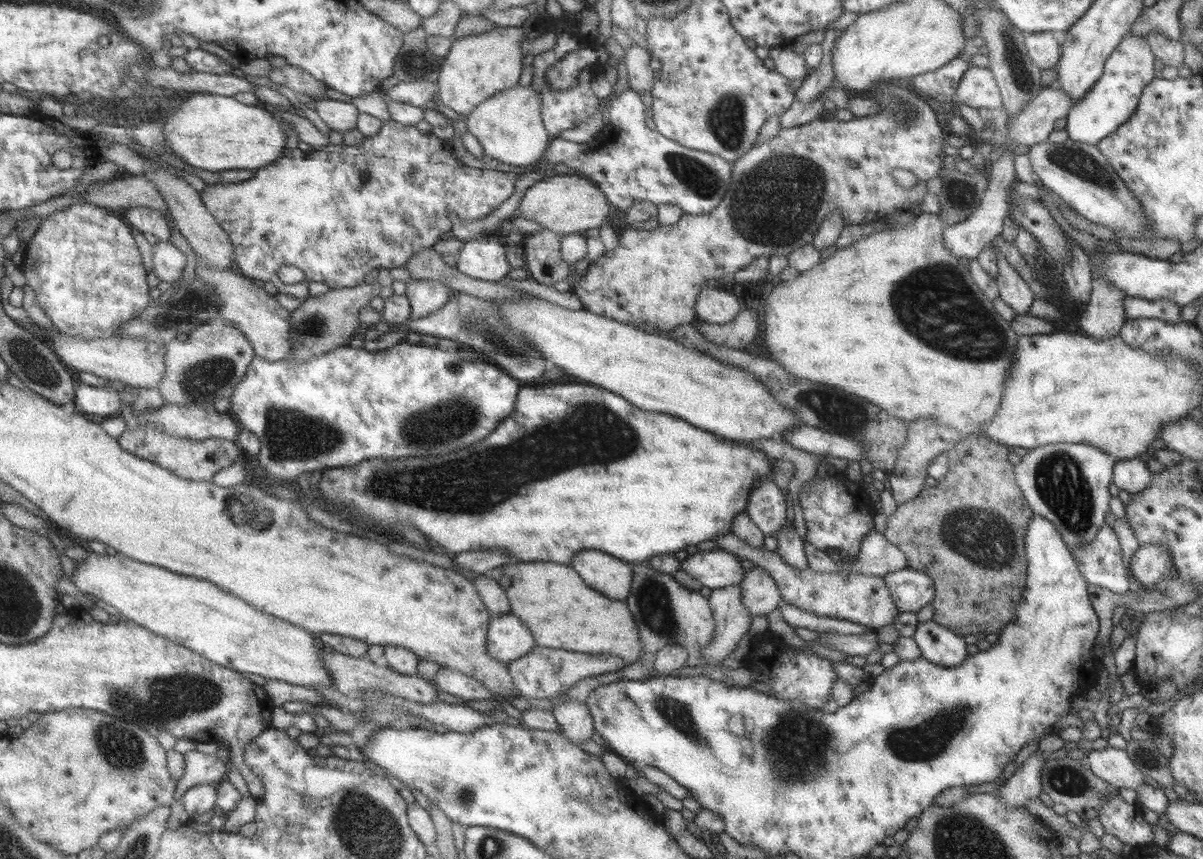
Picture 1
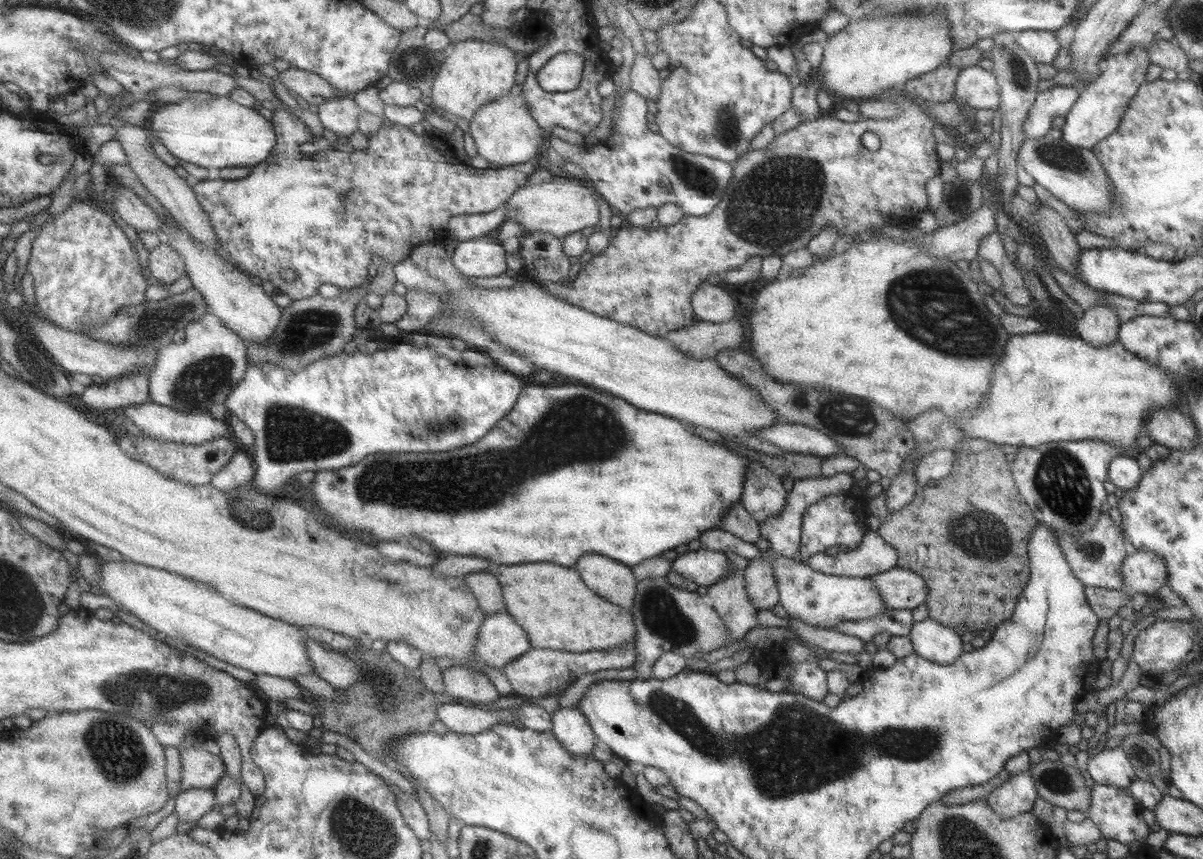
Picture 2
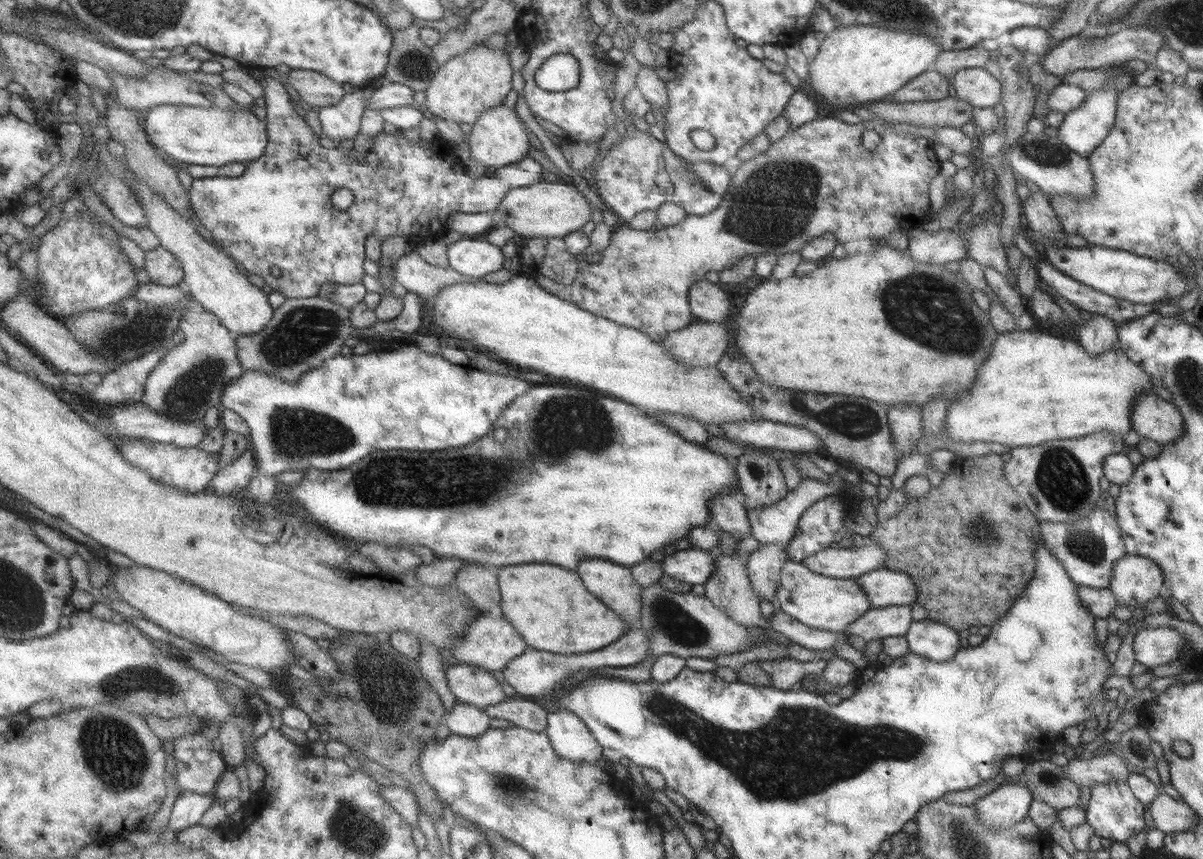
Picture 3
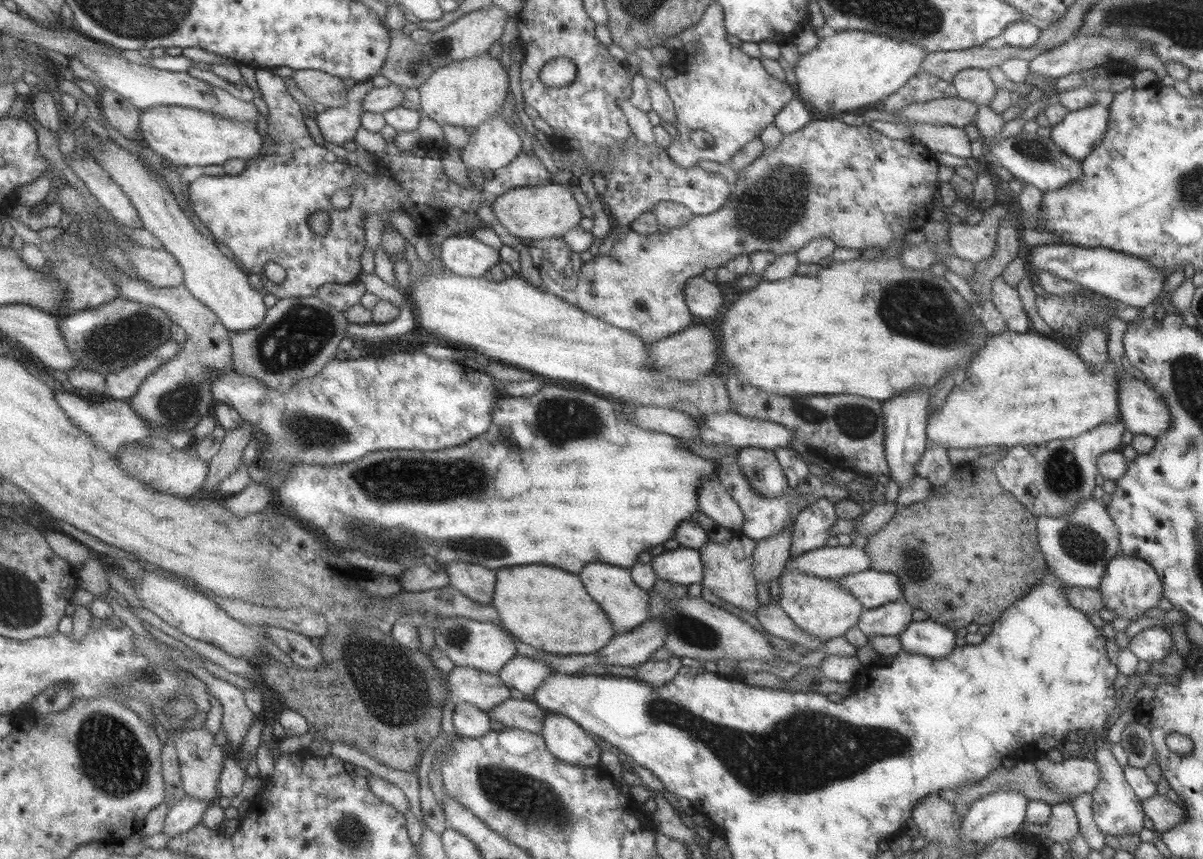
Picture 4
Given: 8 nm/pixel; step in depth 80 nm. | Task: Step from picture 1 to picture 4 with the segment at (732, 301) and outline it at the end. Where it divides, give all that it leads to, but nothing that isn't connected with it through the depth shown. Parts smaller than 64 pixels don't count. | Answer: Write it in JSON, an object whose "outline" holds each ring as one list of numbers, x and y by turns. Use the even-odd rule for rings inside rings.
{"outline":[[702,275,692,276,685,281,683,296,689,312,699,318,709,318,723,312,721,292,717,282,709,282]]}

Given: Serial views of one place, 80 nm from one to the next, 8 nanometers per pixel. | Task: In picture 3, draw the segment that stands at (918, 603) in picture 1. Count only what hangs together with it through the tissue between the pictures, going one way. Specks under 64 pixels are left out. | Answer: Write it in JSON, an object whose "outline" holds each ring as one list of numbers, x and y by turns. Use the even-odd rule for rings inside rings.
{"outline":[[881,568,853,578,857,587,865,592,872,608,908,606,915,604,917,591,913,581,903,572]]}

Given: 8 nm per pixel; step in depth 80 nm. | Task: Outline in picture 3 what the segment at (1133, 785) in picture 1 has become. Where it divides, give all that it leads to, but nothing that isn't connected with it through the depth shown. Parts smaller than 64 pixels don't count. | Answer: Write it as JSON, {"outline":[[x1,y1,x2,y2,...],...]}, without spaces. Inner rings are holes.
{"outline":[[1108,752,1087,760,1076,756,1062,766,1062,771,1079,789,1093,788,1108,780,1125,781,1128,773,1126,765,1119,759,1119,753]]}

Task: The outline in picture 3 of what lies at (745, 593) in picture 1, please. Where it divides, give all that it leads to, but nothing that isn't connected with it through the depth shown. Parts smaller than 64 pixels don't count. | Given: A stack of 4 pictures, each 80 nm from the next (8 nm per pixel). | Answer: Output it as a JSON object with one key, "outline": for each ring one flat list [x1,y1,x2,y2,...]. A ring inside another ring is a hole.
{"outline":[[760,544,747,559,747,580,758,600,771,602,776,596,781,567,788,559,786,548,776,544]]}

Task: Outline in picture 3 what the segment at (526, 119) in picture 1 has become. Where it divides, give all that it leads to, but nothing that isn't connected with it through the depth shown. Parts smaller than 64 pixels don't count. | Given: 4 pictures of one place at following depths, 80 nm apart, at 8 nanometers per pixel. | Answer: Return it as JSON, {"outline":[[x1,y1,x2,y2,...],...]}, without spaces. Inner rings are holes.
{"outline":[[504,105,483,112,483,117,473,124,472,133,469,135,471,159,477,161,487,170,497,170,527,157,529,144,527,144,527,136,523,132,523,126,521,126,524,123,519,120,515,108,511,110]]}

